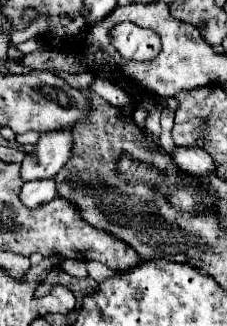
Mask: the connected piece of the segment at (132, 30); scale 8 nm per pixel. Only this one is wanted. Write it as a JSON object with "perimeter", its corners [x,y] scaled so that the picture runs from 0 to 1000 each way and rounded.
{"perimeter":[[[577,67],[515,74],[489,92],[480,123],[524,153],[524,166],[568,184],[648,190],[709,160],[709,117],[692,117],[692,98]]]}

